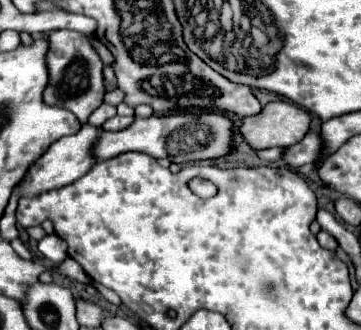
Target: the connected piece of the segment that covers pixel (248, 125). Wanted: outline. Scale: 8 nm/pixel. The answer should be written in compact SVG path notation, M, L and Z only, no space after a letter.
M285 100L267 104L259 114L243 118L239 134L253 148L291 146L299 142L309 130L309 112Z

